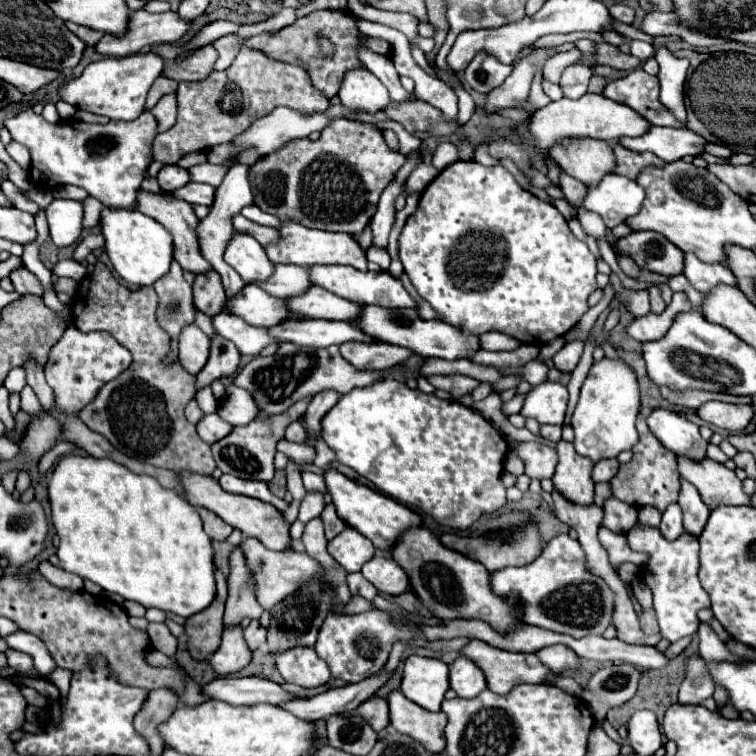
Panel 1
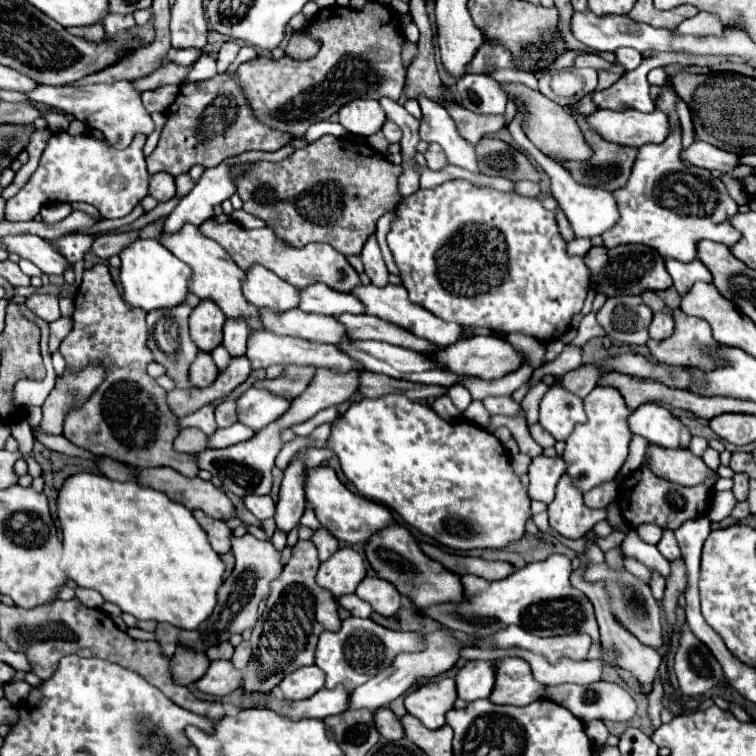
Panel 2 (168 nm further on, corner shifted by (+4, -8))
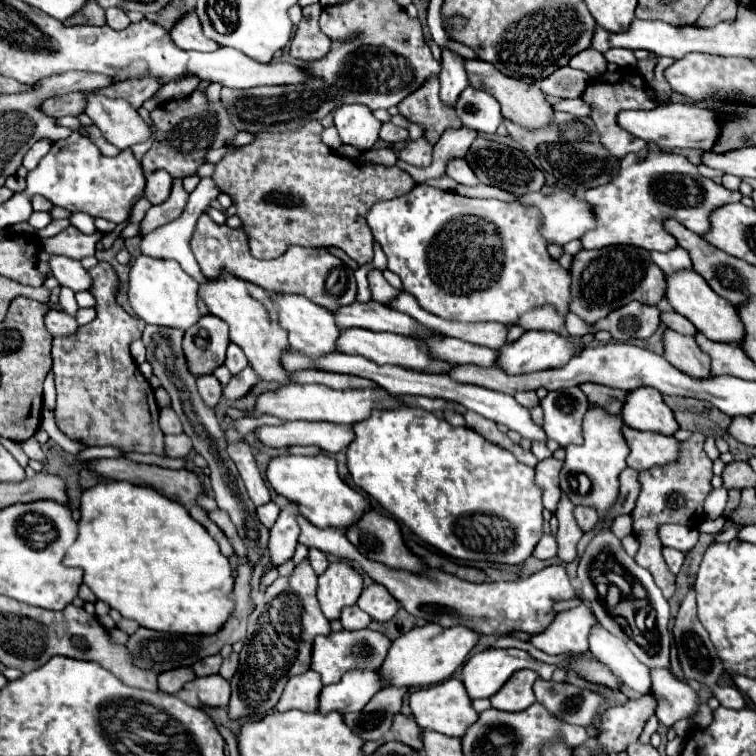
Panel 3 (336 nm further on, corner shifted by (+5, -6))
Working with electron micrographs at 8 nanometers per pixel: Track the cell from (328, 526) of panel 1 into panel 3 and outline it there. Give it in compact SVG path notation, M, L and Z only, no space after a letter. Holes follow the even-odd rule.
M311 548L309 550L309 564L311 564L311 568L315 570L317 576L321 576L321 572L325 572L327 566L329 566L325 554L323 552L317 552L317 548Z

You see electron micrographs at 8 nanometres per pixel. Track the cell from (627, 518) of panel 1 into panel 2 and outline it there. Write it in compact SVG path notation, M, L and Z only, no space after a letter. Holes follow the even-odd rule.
M640 524L636 528L632 528L644 542L648 544L656 544L658 538L662 536L662 528L660 526L652 526L652 524Z

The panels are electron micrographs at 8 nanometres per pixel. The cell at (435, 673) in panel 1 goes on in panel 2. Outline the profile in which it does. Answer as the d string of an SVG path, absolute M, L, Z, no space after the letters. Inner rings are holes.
M432 678L426 684L406 694L404 706L426 728L436 730L444 726L444 714L456 700L456 686L452 678Z

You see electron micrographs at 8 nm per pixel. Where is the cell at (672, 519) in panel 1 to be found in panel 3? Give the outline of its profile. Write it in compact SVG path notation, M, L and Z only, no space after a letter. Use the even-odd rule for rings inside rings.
M663 548L663 558L665 558L669 570L671 570L673 574L679 574L679 570L681 570L681 566L683 566L685 554L677 552L675 548Z

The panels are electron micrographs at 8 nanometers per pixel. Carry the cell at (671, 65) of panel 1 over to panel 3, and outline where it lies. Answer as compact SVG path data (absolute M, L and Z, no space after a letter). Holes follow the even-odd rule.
M649 144L649 156L637 160L629 154L621 158L619 172L611 182L591 188L583 194L583 200L593 208L597 226L585 236L581 236L581 246L585 250L597 250L613 244L629 244L645 250L669 250L675 248L673 236L663 228L665 218L681 222L695 234L705 234L709 230L709 212L721 204L739 202L741 192L731 192L721 184L715 184L711 178L703 178L687 158L679 154L667 154L659 146Z

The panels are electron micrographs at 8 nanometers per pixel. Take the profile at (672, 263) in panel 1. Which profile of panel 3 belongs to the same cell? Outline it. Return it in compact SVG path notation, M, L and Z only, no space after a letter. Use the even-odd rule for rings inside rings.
M607 246L601 250L581 250L573 256L571 264L571 302L569 312L595 324L609 312L637 300L641 304L657 304L665 296L665 274L643 248Z

